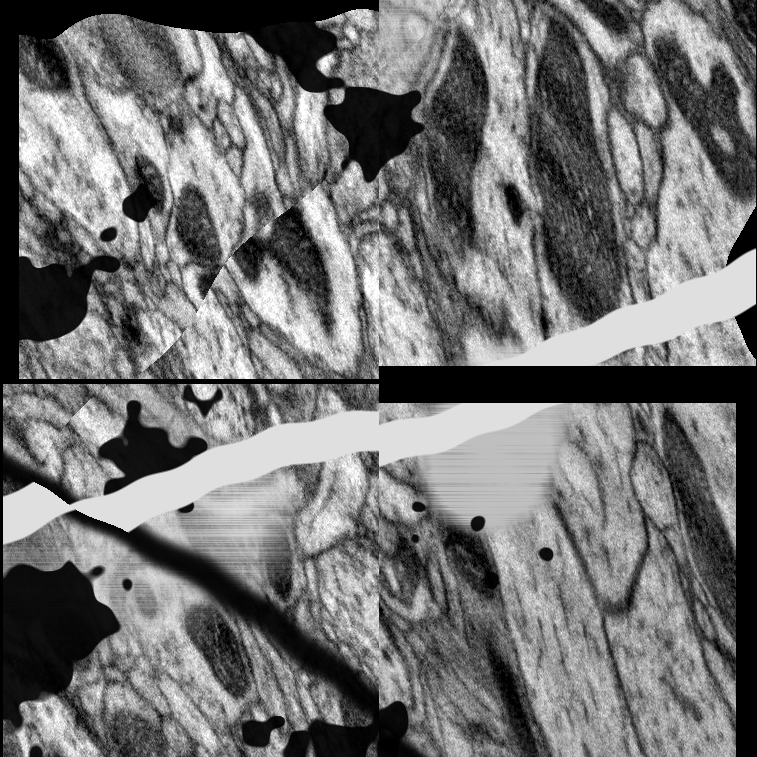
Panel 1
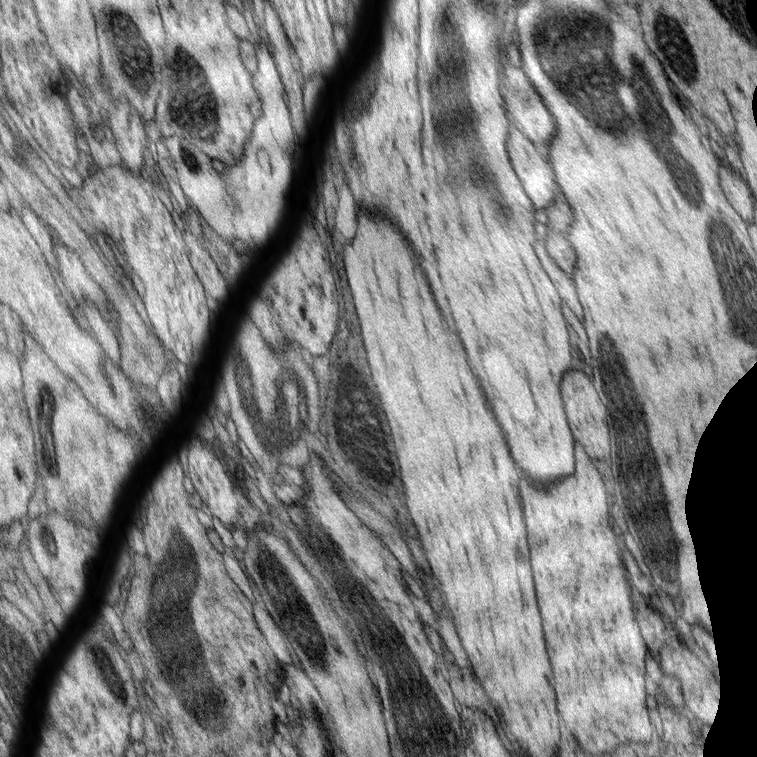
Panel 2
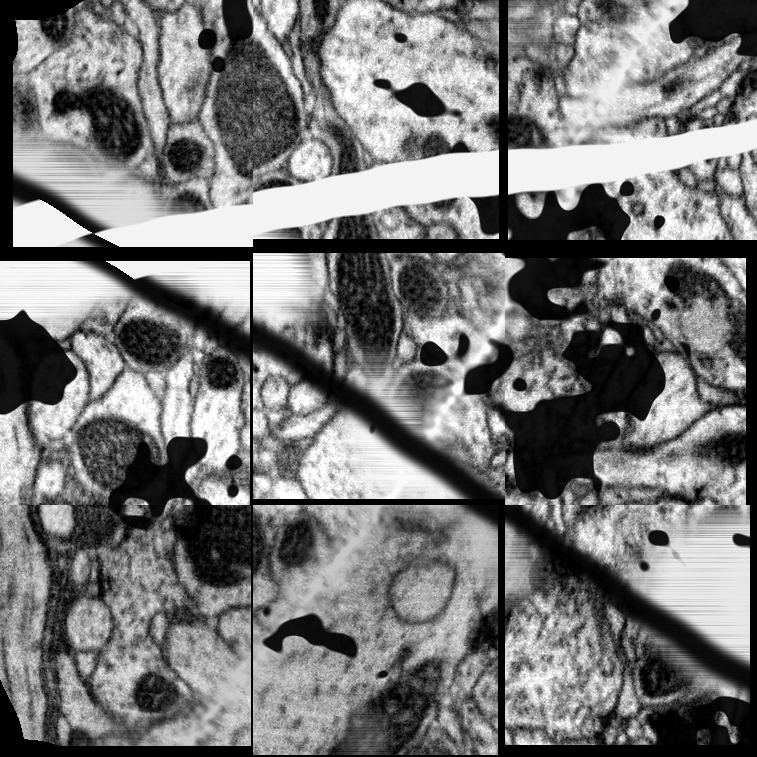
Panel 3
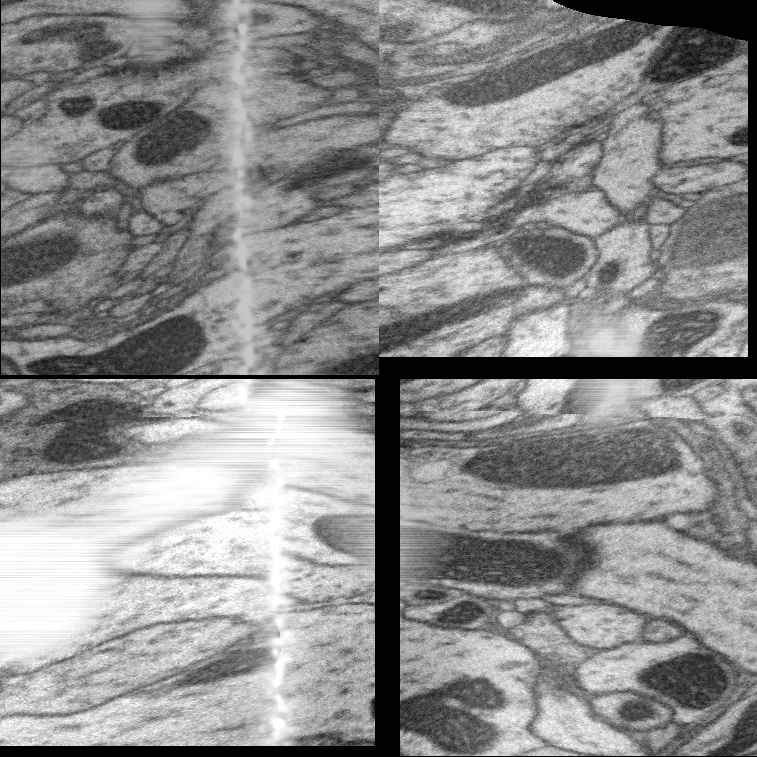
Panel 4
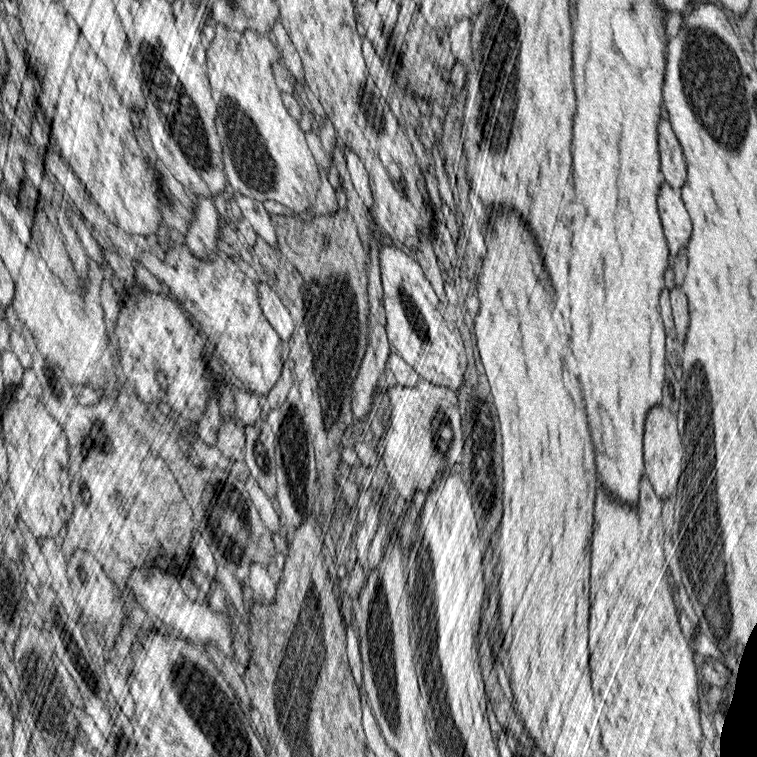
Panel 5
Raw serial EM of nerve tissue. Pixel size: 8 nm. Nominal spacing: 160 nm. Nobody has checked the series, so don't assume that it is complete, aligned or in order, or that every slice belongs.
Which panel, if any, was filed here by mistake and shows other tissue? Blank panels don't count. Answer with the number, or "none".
3

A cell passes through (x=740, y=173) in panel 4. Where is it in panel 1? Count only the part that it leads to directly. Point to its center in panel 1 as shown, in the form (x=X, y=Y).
(x=134, y=127)

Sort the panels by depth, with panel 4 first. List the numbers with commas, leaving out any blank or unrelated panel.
4, 1, 2, 5

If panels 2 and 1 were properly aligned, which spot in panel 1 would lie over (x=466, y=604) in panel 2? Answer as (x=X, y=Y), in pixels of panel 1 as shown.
(x=571, y=734)

